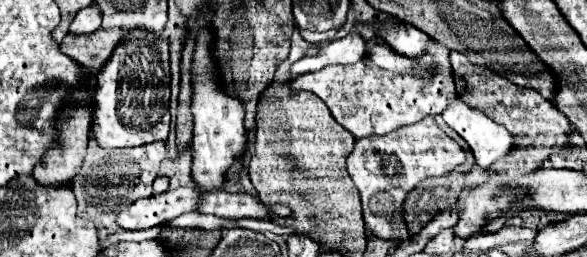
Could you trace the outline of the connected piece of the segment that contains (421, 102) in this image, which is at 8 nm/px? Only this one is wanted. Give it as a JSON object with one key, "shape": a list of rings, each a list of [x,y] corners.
{"shape":[[[430,42],[422,60],[412,60],[412,66],[432,72],[432,80],[424,80],[416,74],[398,74],[376,66],[368,56],[356,64],[348,66],[326,66],[320,72],[302,74],[290,82],[292,92],[308,90],[316,94],[330,110],[334,120],[346,128],[352,136],[362,138],[370,134],[392,132],[404,124],[416,124],[424,116],[436,116],[446,110],[450,100],[456,96],[452,68],[450,68],[450,50],[440,42]]]}

